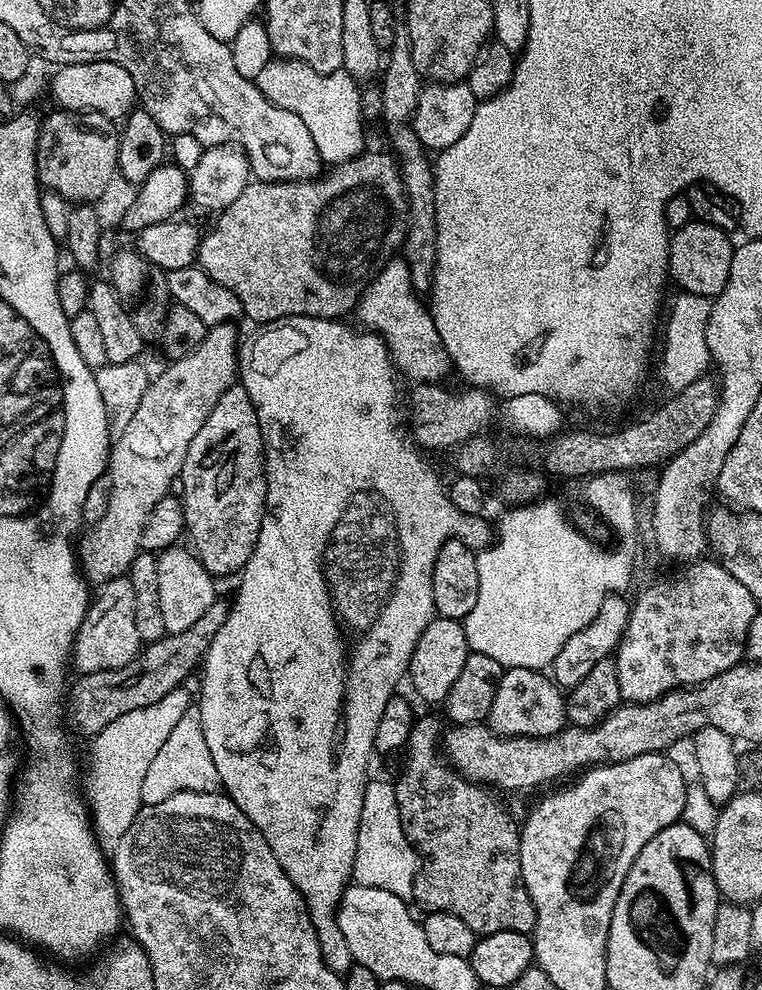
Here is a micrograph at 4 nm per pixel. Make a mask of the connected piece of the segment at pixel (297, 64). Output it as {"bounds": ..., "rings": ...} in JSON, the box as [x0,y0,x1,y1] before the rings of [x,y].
{"bounds":[255,58,366,166],"rings":[[[274,58],[263,67],[255,82],[262,94],[279,108],[290,110],[305,123],[323,163],[330,166],[341,164],[365,151],[366,144],[361,131],[364,124],[362,90],[359,83],[344,69],[323,75],[300,60]]]}

